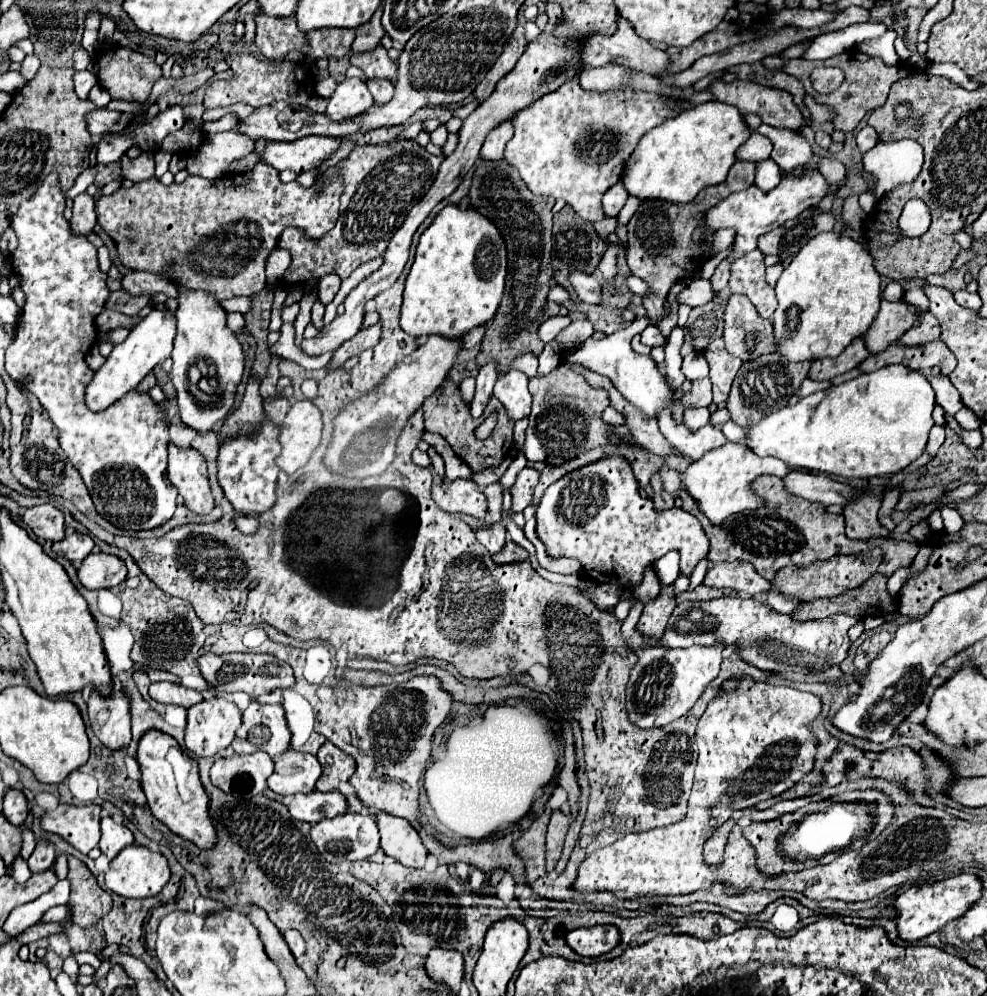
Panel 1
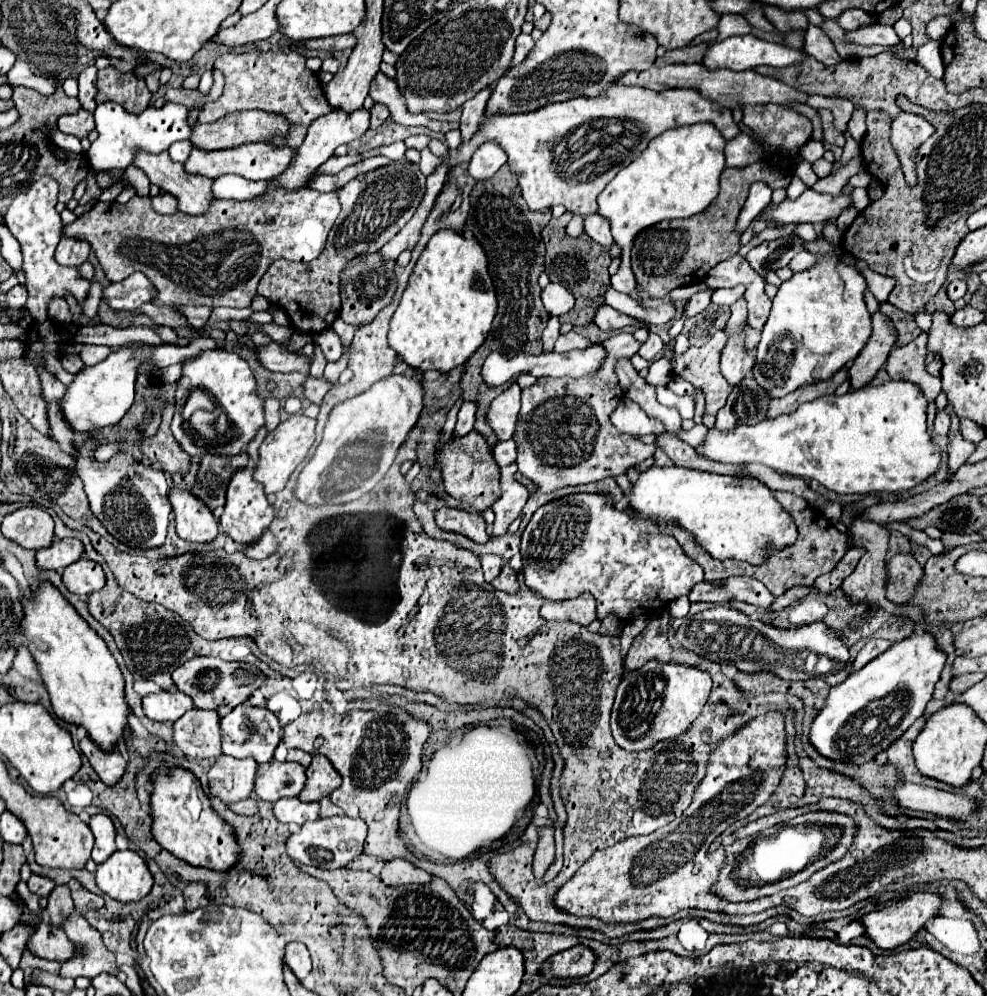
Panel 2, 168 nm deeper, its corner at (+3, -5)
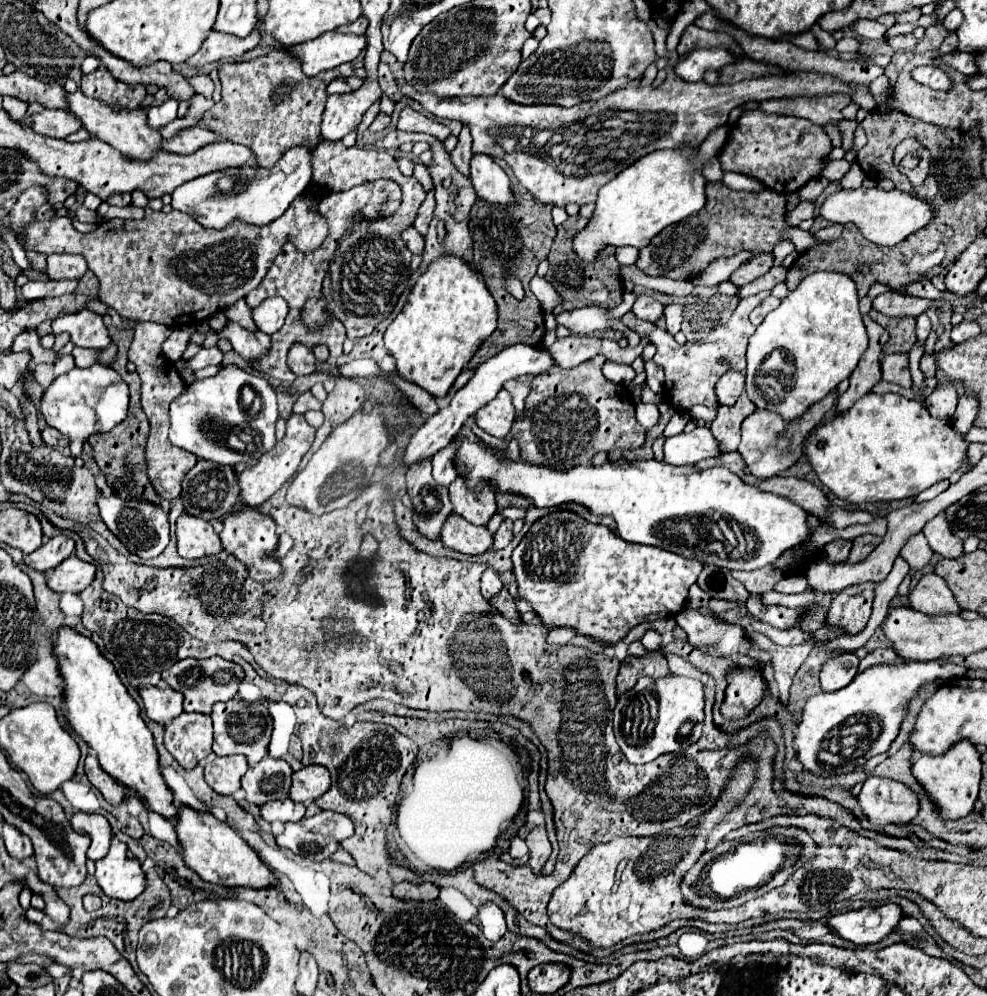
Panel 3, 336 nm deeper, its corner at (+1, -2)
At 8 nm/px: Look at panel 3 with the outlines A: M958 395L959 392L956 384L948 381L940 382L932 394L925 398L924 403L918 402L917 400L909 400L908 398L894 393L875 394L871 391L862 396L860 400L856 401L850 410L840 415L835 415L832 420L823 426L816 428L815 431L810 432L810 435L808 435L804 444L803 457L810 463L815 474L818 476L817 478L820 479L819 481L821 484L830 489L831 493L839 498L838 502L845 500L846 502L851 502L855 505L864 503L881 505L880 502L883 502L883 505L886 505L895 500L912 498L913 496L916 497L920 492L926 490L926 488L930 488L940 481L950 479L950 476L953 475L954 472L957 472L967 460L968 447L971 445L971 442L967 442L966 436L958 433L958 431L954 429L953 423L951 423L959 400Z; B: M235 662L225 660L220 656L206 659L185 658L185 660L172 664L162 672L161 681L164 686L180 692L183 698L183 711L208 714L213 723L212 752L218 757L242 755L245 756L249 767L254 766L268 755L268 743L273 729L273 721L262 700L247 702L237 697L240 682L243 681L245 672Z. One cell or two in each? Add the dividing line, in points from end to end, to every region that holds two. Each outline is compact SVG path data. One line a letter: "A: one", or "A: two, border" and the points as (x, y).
A: two, border (924, 402), (924, 406), (932, 415), (942, 420), (950, 421)
B: two, border (236, 697), (226, 701), (218, 701), (211, 708), (209, 715)

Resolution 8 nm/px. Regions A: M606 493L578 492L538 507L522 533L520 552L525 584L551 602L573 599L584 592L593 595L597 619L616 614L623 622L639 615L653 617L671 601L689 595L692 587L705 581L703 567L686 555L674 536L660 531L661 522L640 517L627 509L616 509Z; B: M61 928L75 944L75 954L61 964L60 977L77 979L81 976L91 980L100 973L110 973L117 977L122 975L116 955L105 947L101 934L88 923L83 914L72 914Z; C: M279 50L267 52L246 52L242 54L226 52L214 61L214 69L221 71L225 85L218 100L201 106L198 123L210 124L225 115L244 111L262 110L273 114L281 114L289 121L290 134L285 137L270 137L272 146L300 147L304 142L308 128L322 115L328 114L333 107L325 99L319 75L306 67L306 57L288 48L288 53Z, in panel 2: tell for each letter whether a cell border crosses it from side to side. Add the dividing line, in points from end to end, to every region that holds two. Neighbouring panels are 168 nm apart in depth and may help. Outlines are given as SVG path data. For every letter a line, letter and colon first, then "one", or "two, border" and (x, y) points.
A: one
B: one
C: one

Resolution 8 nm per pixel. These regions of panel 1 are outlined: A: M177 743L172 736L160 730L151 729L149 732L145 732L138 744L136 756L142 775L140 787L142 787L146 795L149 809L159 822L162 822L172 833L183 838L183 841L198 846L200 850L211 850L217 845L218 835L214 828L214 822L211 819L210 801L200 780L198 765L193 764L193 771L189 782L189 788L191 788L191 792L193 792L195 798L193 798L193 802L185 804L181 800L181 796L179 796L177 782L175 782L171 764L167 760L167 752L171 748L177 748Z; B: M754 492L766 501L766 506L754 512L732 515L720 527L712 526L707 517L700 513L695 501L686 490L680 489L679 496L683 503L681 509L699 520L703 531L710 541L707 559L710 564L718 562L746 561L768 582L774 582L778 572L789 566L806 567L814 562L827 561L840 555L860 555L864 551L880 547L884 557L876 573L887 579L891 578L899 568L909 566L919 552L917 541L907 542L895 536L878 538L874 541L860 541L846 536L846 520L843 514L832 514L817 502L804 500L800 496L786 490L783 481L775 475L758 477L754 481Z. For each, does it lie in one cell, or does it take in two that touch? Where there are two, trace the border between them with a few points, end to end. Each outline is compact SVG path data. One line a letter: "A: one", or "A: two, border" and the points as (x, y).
A: one
B: one

